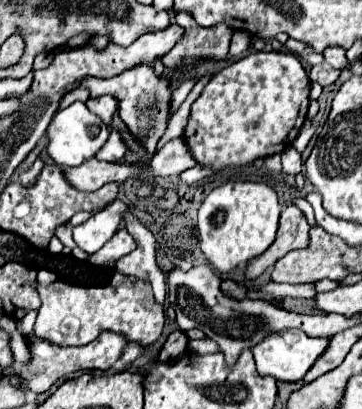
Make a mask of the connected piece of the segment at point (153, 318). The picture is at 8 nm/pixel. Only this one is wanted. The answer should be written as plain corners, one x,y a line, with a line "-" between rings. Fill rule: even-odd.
114,271
114,275
104,285
84,287
66,281
54,281
50,285
36,283
36,291
42,299
42,311
38,311
34,333
40,339
58,345
88,345
102,331
112,331
124,335
130,343
148,347
150,343
158,341
166,321
164,307
154,301
150,283
140,281
138,277
126,277
118,271

